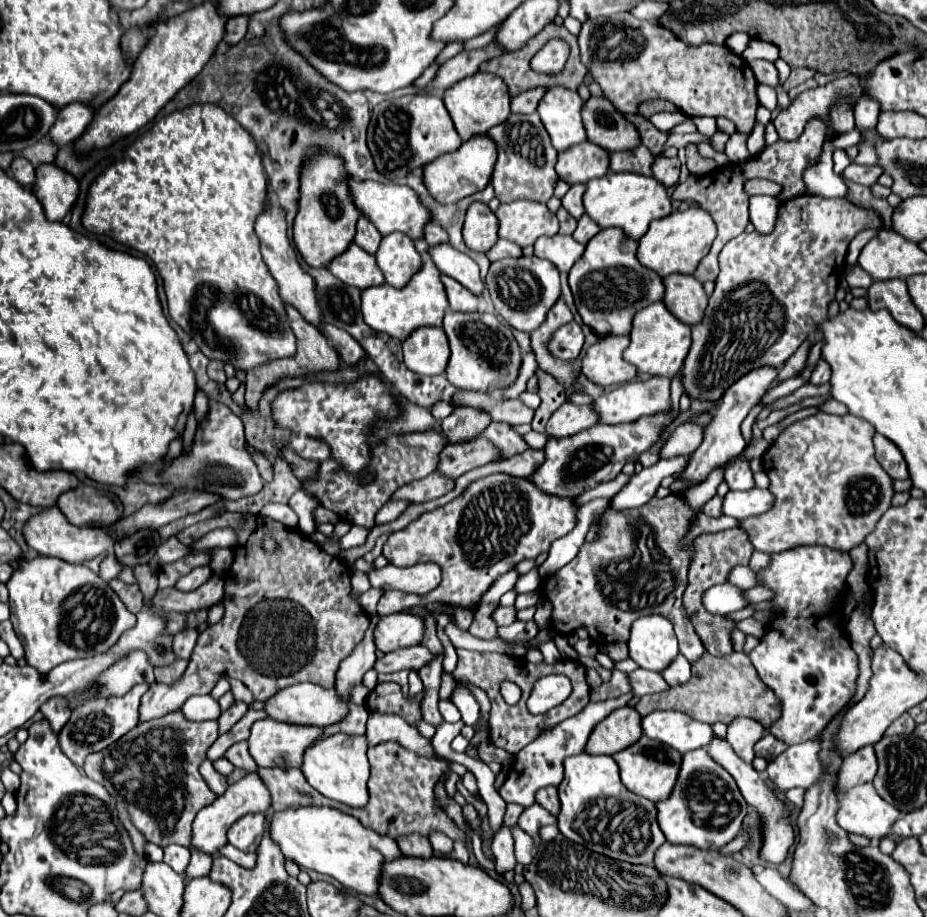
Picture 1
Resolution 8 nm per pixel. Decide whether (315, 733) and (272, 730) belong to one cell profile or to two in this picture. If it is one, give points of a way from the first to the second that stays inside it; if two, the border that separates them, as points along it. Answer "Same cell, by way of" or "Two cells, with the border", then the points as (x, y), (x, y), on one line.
Same cell, by way of (293, 735)

